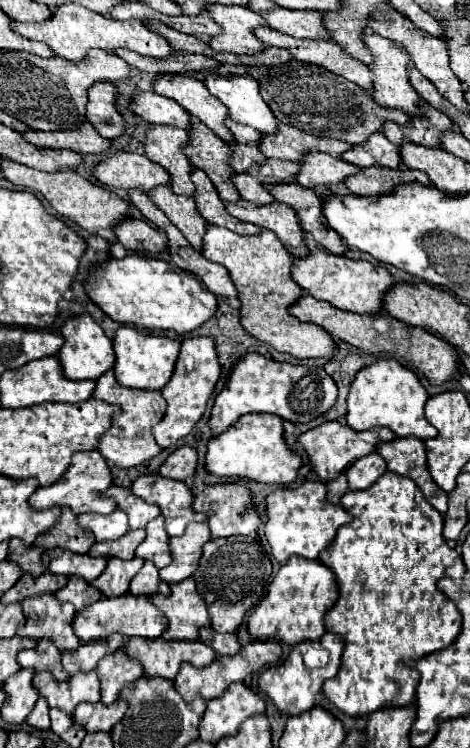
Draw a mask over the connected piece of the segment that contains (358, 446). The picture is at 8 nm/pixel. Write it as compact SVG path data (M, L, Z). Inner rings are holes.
M323 422L321 426L305 432L299 436L299 444L303 444L313 470L317 472L317 476L325 482L333 480L335 476L339 476L341 472L345 472L355 460L371 454L377 450L377 446L387 440L385 436L385 428L373 428L373 430L365 430L365 432L355 432L353 428L347 428L347 424L341 422Z

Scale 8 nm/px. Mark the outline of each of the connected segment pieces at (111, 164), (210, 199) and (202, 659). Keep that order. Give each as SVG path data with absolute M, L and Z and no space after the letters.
M125 150L115 152L107 156L103 162L99 162L93 168L93 176L101 184L119 190L135 188L141 192L149 192L155 186L169 184L169 174L163 166L151 162L143 154L125 152Z
M199 168L191 170L191 182L195 184L195 204L197 204L197 212L215 226L223 226L229 228L235 234L243 234L243 236L251 236L251 234L259 234L261 228L255 224L247 224L241 220L235 220L223 206L221 198L215 192L215 186L211 184L211 180L207 180L207 174L203 174Z
M129 638L127 654L139 660L145 668L145 676L161 676L175 678L183 662L191 662L197 668L209 666L217 652L207 644L195 642L179 642L179 640L163 640L163 638Z

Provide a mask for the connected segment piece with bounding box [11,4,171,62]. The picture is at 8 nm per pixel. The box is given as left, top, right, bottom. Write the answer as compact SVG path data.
M63 4L63 6L51 8L51 18L45 20L45 24L23 24L13 20L11 28L15 28L15 32L19 32L29 40L45 42L55 52L55 56L67 58L71 62L83 60L91 48L101 48L107 52L113 52L115 48L127 48L137 54L155 56L155 58L165 58L171 54L171 46L167 44L167 40L147 30L141 20L119 22L119 20L95 14L89 8L83 8L79 4Z

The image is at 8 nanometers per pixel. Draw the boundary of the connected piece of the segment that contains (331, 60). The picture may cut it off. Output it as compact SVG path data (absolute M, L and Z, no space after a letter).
M267 26L257 28L255 36L265 44L265 46L279 46L285 48L295 60L307 62L307 64L315 64L315 66L323 66L355 84L359 84L361 88L371 90L373 88L373 80L371 80L371 70L347 56L335 42L331 40L299 40L281 32L275 32Z

